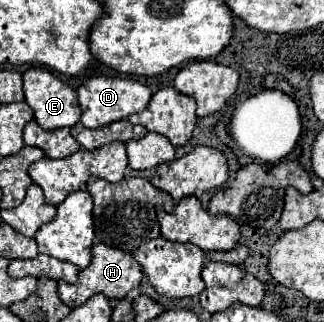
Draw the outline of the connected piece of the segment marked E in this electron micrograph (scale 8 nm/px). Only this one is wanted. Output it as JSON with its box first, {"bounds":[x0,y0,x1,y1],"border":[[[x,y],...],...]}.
{"bounds":[24,67,80,129],"border":[[[30,67],[24,73],[24,95],[42,129],[72,127],[80,121],[76,91],[42,67]]]}

